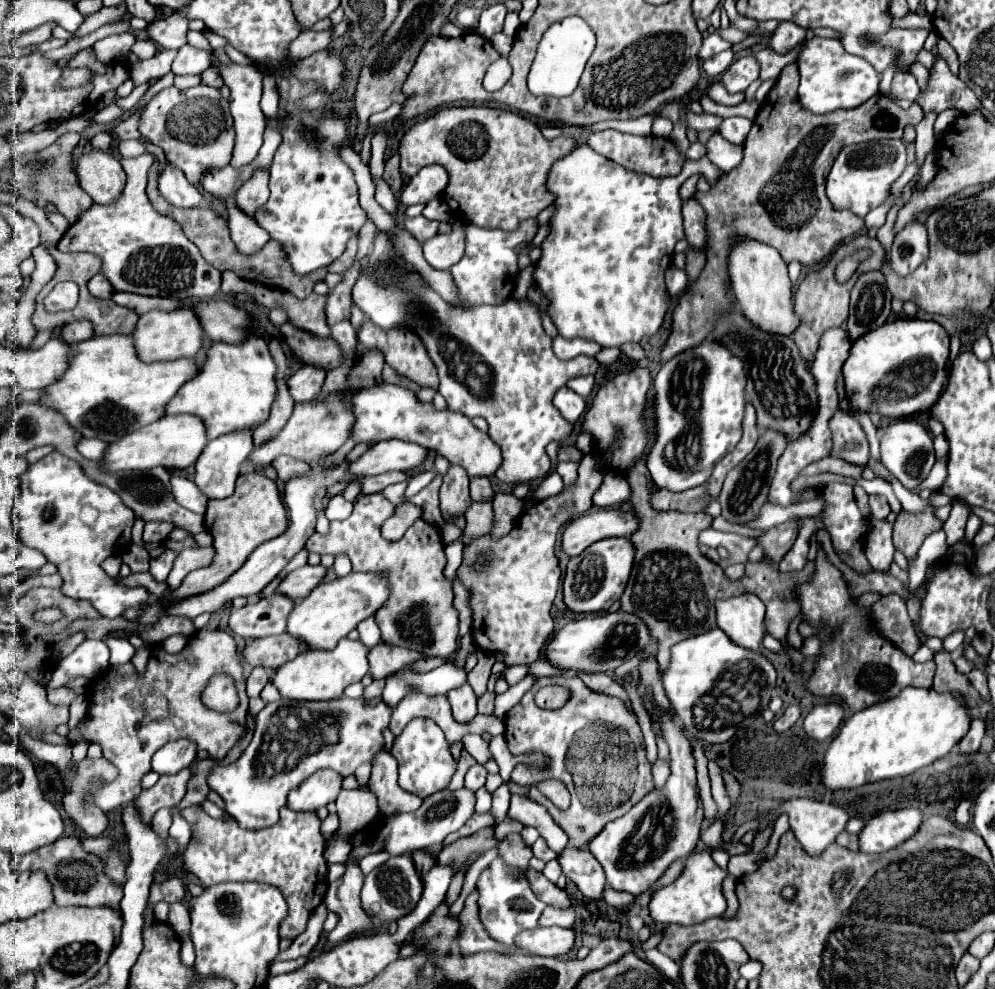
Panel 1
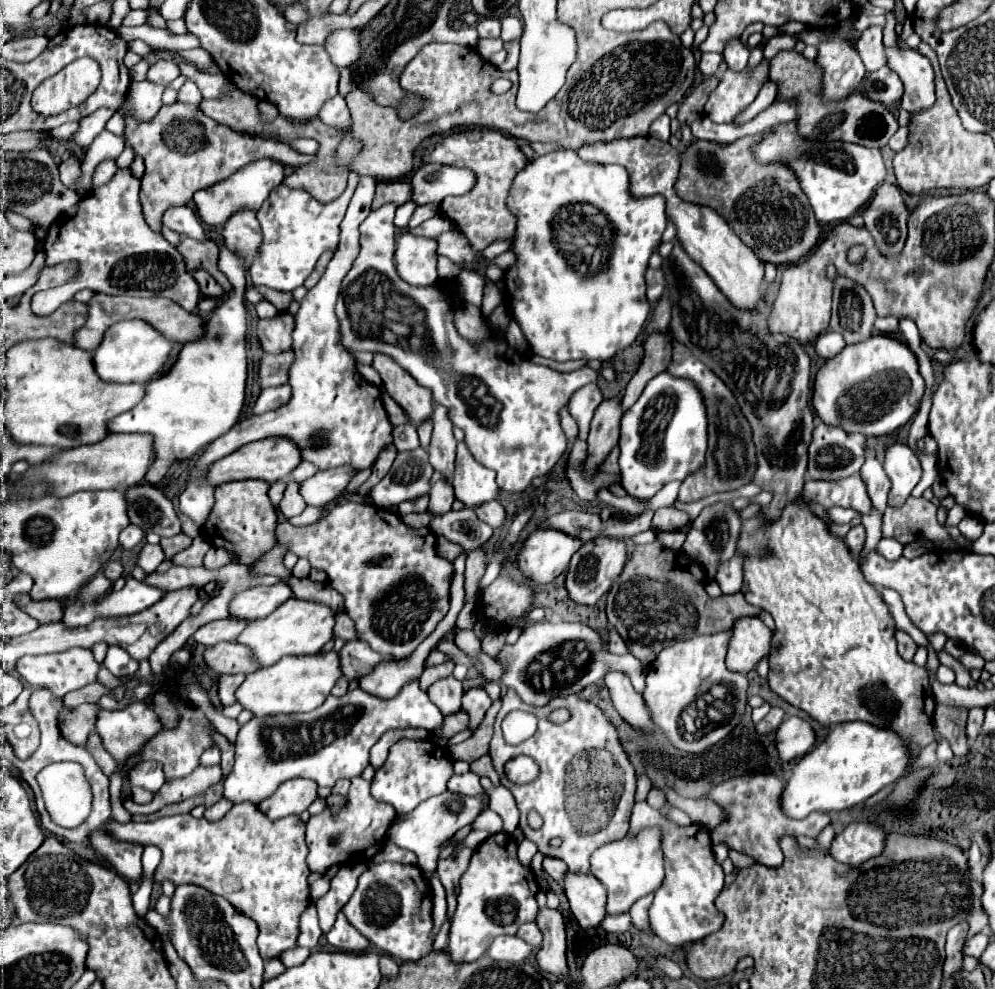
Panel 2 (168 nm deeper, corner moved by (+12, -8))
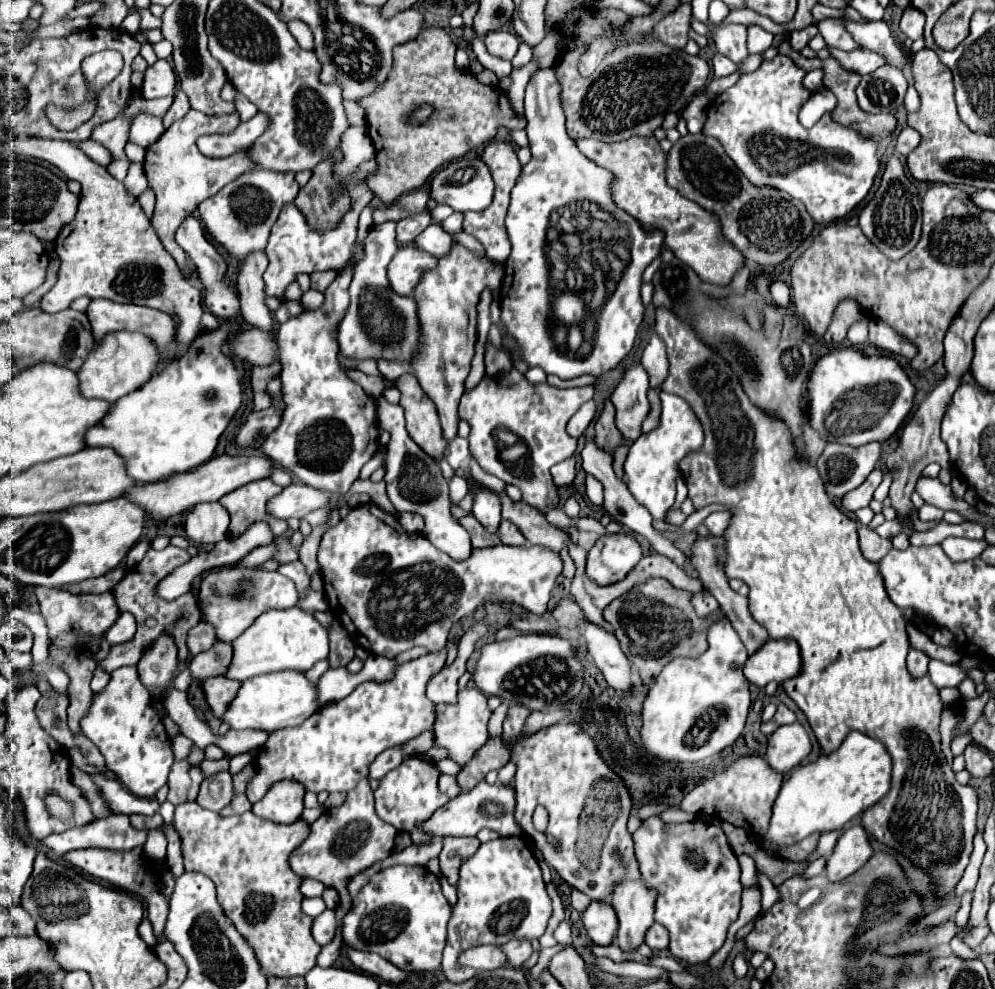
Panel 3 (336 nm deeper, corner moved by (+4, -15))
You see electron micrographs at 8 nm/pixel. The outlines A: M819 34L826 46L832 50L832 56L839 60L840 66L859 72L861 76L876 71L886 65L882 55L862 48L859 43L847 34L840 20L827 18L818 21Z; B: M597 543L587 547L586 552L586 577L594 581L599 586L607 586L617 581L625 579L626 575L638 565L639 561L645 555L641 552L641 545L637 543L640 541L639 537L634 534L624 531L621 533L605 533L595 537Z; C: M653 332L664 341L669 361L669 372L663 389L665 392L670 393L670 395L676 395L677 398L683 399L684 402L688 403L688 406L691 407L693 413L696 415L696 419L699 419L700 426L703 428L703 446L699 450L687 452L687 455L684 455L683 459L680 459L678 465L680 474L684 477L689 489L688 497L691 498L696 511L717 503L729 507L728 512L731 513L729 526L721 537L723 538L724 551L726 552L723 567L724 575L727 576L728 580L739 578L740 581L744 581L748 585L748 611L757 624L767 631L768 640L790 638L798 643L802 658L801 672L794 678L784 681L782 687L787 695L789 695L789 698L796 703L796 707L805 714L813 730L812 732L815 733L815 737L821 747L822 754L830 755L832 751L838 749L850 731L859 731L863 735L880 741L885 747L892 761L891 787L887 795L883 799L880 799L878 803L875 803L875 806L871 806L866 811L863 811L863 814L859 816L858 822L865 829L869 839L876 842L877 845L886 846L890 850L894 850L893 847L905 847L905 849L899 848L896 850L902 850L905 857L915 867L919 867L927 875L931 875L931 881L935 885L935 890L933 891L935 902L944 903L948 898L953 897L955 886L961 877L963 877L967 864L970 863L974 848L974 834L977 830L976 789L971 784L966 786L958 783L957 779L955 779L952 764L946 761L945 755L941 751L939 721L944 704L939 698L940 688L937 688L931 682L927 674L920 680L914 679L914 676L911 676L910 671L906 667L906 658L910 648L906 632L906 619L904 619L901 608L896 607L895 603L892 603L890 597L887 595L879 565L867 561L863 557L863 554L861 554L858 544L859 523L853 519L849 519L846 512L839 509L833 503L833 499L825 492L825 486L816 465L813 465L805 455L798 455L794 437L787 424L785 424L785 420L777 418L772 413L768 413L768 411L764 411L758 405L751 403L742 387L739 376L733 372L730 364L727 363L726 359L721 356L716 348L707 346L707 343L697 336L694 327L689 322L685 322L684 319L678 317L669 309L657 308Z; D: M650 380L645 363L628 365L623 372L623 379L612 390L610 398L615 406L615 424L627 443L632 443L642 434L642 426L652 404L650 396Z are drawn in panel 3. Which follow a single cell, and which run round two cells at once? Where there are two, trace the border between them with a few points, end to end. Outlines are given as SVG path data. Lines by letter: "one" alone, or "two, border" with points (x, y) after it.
A: two, border (860, 47), (852, 50), (834, 47), (831, 49)
B: one
C: one
D: one

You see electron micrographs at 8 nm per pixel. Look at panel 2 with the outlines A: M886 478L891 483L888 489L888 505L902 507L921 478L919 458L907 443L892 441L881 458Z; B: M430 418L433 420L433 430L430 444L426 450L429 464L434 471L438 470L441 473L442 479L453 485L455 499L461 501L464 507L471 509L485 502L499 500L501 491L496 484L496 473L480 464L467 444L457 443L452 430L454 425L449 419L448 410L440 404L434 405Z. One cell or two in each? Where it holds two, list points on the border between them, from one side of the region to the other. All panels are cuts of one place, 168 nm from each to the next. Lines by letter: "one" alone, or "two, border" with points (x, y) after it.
A: one
B: two, border (458, 443), (455, 447), (454, 472), (451, 482)

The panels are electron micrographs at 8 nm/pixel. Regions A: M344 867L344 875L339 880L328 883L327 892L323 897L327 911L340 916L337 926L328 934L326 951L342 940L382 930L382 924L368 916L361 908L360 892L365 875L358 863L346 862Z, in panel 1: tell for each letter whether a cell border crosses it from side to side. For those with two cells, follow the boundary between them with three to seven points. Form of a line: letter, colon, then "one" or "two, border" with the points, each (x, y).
A: one

